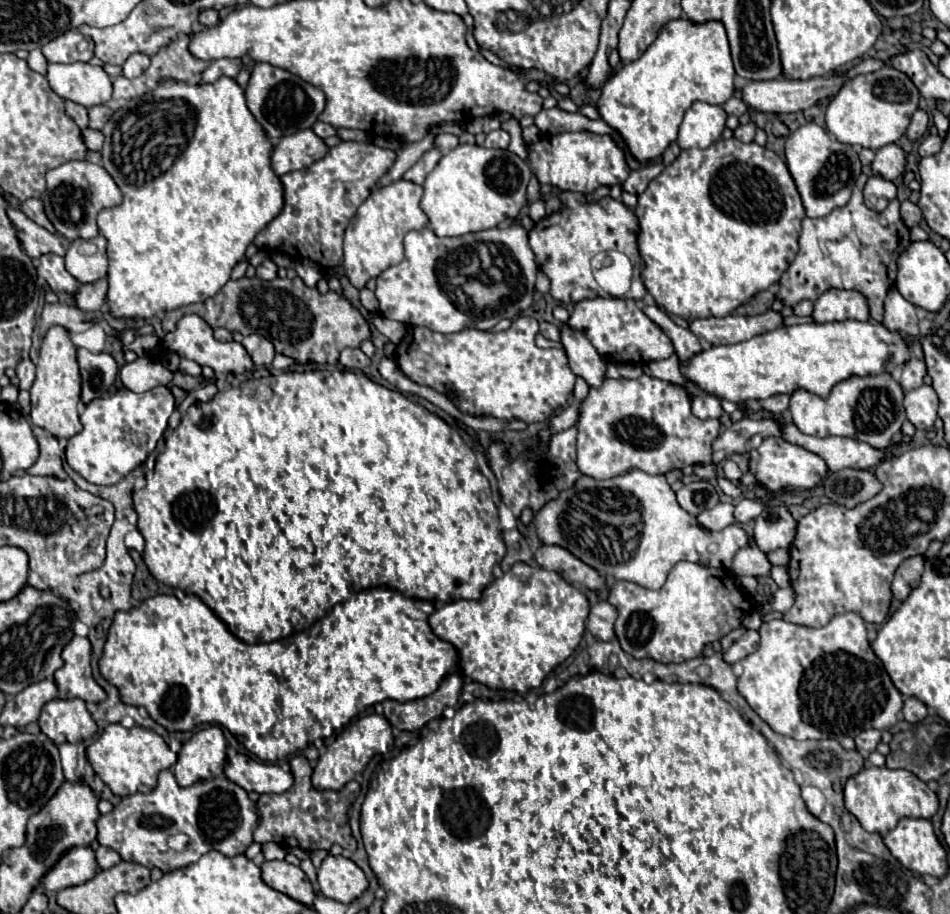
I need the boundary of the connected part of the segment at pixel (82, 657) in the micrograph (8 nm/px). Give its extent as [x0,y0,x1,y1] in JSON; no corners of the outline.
[55,636,107,702]

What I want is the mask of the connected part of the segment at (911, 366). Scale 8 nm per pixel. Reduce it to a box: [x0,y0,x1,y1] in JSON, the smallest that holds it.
[899,356,927,392]

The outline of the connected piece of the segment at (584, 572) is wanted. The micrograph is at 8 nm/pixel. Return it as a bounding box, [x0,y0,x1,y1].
[535,544,605,590]

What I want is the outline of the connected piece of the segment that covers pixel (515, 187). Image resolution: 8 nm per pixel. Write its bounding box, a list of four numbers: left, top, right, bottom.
[421,144,531,236]

